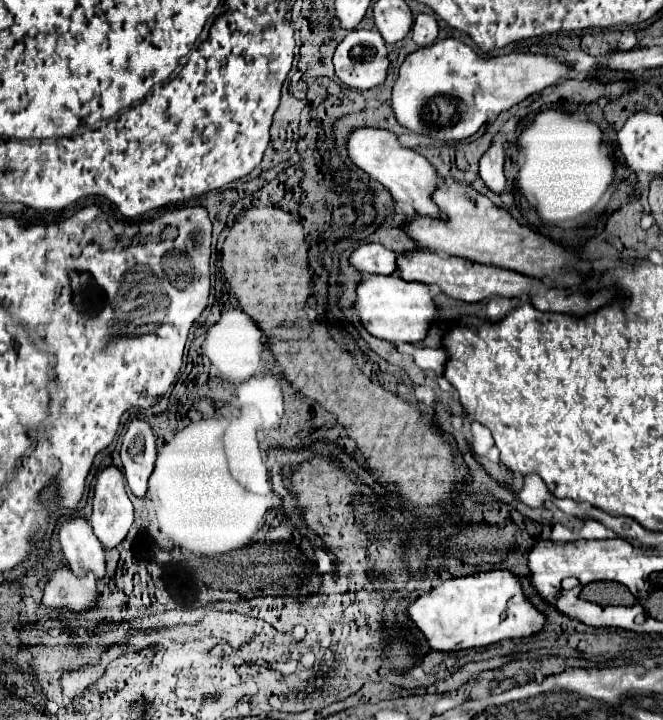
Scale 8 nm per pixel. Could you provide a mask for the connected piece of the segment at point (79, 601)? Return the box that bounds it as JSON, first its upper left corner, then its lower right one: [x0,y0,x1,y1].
[41,566,99,616]

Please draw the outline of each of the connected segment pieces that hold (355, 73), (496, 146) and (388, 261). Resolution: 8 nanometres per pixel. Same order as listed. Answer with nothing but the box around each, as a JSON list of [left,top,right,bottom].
[[333,30,389,90],[479,142,507,194],[349,244,397,276]]

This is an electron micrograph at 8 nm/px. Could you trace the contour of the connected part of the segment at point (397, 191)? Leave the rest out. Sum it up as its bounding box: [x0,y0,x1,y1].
[347,128,447,220]

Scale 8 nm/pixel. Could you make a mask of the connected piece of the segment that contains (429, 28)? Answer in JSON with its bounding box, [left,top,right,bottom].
[413,14,439,46]

